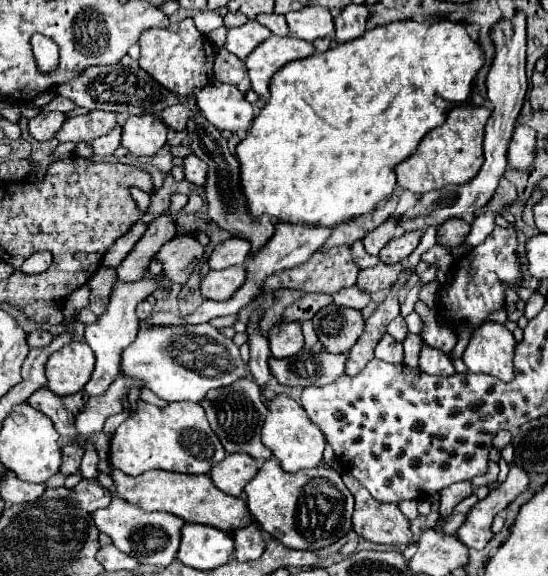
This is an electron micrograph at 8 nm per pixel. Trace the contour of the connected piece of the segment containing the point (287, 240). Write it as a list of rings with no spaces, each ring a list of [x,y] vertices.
[[[278,223],[276,231],[272,235],[272,239],[262,247],[262,251],[256,251],[252,257],[248,257],[246,263],[246,283],[228,299],[228,301],[208,301],[204,299],[204,303],[192,313],[192,315],[172,315],[172,313],[152,313],[148,319],[140,321],[140,329],[146,327],[166,327],[166,325],[198,325],[198,323],[206,323],[212,317],[220,317],[220,315],[236,315],[244,305],[252,303],[256,295],[260,295],[264,279],[272,273],[278,273],[282,269],[290,269],[290,267],[298,267],[302,265],[316,249],[320,249],[324,245],[324,241],[328,239],[330,229],[326,227],[302,227],[302,225],[292,225],[292,223]]]

